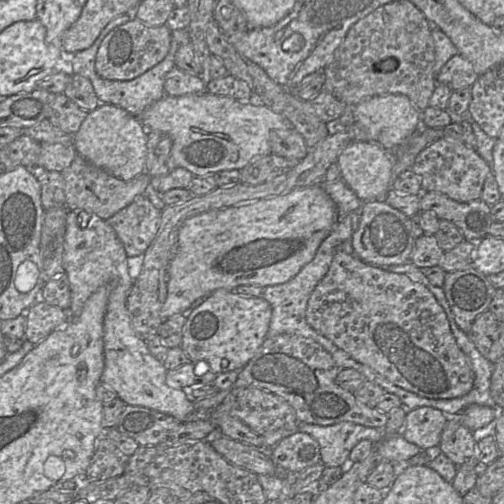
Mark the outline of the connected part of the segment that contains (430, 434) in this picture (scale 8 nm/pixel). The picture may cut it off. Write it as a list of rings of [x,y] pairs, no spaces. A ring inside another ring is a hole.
[[[422,406],[407,410],[400,434],[423,450],[439,446],[448,417],[440,410]]]

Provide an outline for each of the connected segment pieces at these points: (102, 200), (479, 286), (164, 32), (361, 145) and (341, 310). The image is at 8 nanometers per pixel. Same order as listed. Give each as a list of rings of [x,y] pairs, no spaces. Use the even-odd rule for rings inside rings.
[[[79,154],[61,174],[65,181],[66,207],[69,210],[91,212],[103,220],[109,219],[121,209],[129,206],[138,195],[143,195],[151,182],[151,176],[146,172],[130,181],[123,181],[96,167]]]
[[[473,266],[448,272],[443,289],[456,324],[466,333],[477,316],[489,309],[496,291],[487,276]]]
[[[136,18],[111,30],[102,40],[96,54],[96,72],[107,80],[128,81],[150,70],[167,56],[172,41],[166,25],[150,27]]]
[[[352,141],[337,163],[341,179],[363,202],[382,199],[392,188],[391,153],[376,143]]]
[[[339,249],[335,252],[328,272],[309,298],[306,320],[354,360],[368,366],[392,384],[421,397],[462,397],[474,385],[475,373],[471,361],[457,344],[444,309],[428,288],[404,274],[368,264],[355,255]]]

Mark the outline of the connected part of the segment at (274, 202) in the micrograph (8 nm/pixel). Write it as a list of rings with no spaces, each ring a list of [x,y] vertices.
[[[320,184],[188,218],[179,229],[176,252],[168,265],[167,297],[161,308],[162,319],[167,320],[172,315],[181,313],[188,316],[189,309],[197,299],[208,297],[217,289],[233,291],[241,285],[267,287],[289,281],[314,258],[322,241],[338,222],[337,206]]]

